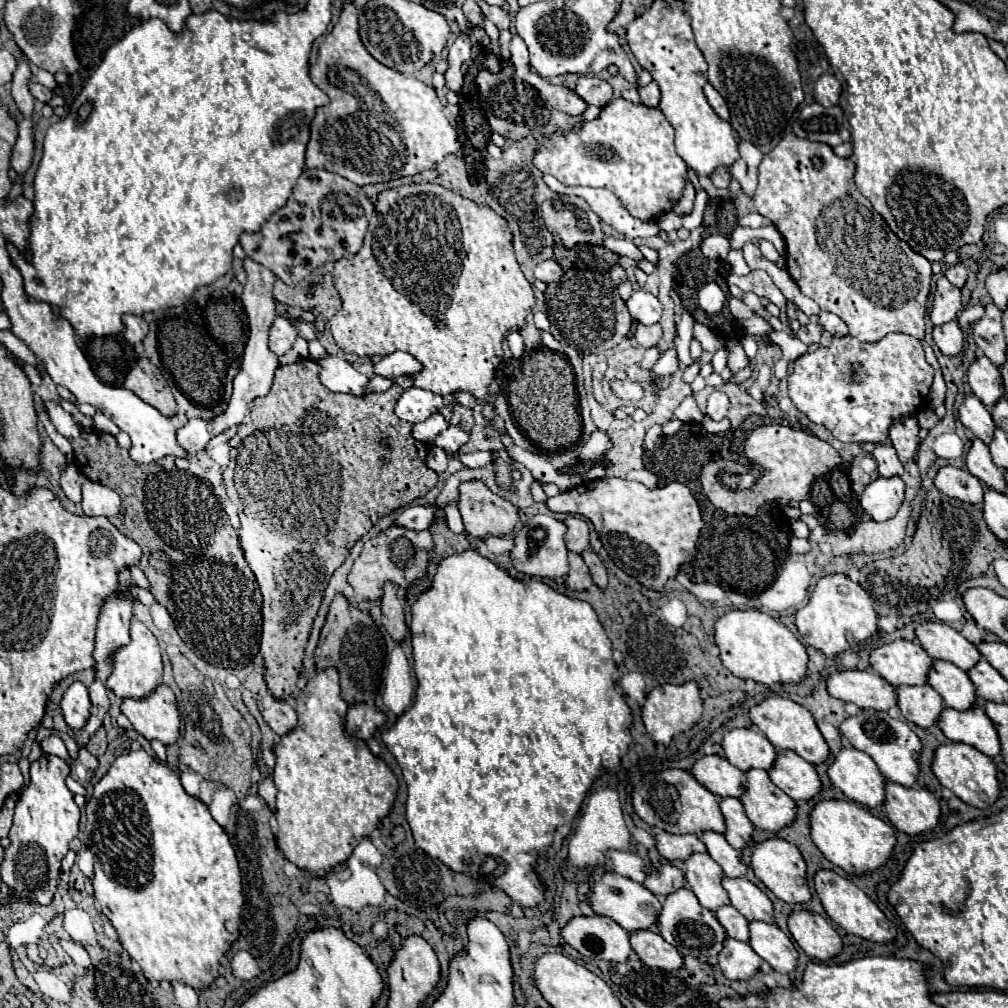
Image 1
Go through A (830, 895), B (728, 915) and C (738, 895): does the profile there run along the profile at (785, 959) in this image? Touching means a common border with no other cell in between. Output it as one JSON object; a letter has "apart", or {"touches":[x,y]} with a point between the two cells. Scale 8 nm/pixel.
{"A":"apart","B":{"touches":[748,931]},"C":{"touches":[761,920]}}

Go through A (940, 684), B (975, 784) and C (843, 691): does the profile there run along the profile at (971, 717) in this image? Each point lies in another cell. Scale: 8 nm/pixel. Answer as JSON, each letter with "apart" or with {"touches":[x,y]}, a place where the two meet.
{"A":{"touches":[961,710]},"B":{"touches":[973,746]},"C":"apart"}

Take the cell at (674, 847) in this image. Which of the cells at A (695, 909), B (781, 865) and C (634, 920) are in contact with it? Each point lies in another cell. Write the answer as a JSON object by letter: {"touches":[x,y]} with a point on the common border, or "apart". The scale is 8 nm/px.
{"A":"apart","B":"apart","C":"apart"}

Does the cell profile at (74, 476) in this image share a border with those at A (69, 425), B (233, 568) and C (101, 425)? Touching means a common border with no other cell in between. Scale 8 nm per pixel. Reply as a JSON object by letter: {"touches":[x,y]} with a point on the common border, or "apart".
{"A":"apart","B":{"touches":[80,470]},"C":"apart"}

